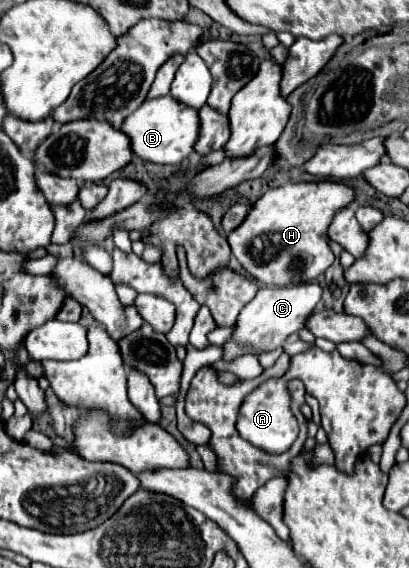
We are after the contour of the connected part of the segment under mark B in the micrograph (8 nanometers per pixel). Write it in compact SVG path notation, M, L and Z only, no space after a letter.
M165 95L159 99L147 99L125 119L121 131L129 137L133 153L143 161L157 165L177 165L193 151L199 131L199 117L195 109L175 101L171 95Z

